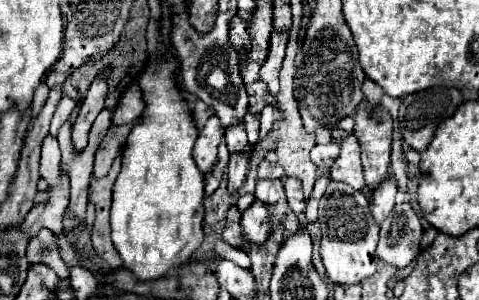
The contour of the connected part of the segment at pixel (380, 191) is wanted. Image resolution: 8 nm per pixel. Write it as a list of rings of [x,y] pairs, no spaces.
[[[386,175],[386,179],[370,195],[370,209],[376,223],[382,223],[392,211],[394,195],[396,195],[396,181],[390,175]]]

